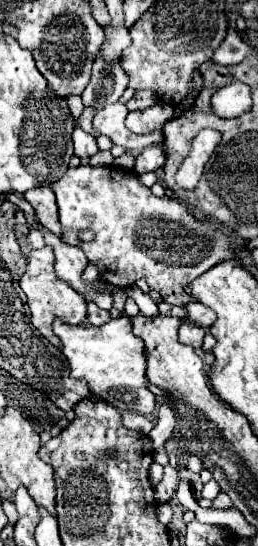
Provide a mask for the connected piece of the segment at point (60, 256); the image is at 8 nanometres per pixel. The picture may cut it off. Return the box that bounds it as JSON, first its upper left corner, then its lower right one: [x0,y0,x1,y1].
[29,224,113,310]

